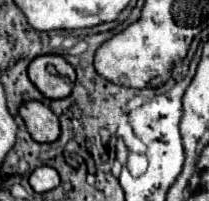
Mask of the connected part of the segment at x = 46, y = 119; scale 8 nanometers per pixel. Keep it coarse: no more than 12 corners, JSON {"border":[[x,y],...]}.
{"border":[[43,102],[19,108],[37,142],[59,138],[59,120]]}

